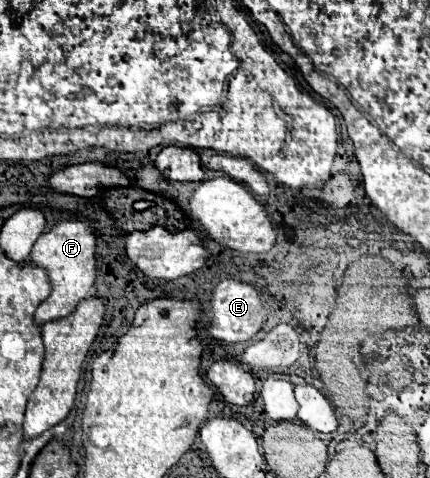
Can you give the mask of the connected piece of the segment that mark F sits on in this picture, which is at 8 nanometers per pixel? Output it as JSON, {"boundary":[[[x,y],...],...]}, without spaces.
{"boundary":[[[65,221],[55,225],[51,231],[43,233],[37,243],[33,245],[29,261],[41,269],[47,271],[51,281],[51,293],[49,297],[37,307],[35,313],[35,325],[43,327],[49,321],[57,321],[67,317],[77,303],[87,295],[91,285],[95,283],[95,235],[93,229],[83,225],[81,221]]]}

